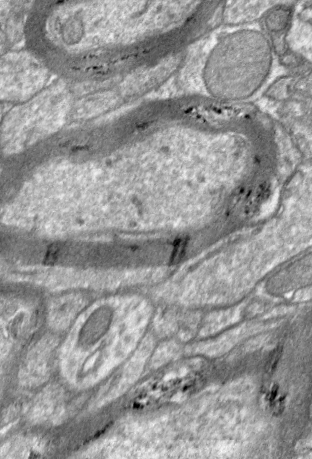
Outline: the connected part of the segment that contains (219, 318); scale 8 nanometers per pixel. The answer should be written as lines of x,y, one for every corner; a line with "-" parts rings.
246,296
240,302
224,307
205,310
195,340
204,340
214,337
224,330
239,324
244,319
246,307
253,301

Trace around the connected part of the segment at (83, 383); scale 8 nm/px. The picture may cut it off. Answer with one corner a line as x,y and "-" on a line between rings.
124,291
93,301
75,318
55,350
55,377
69,391
93,391
125,362
149,329
153,302
139,291

